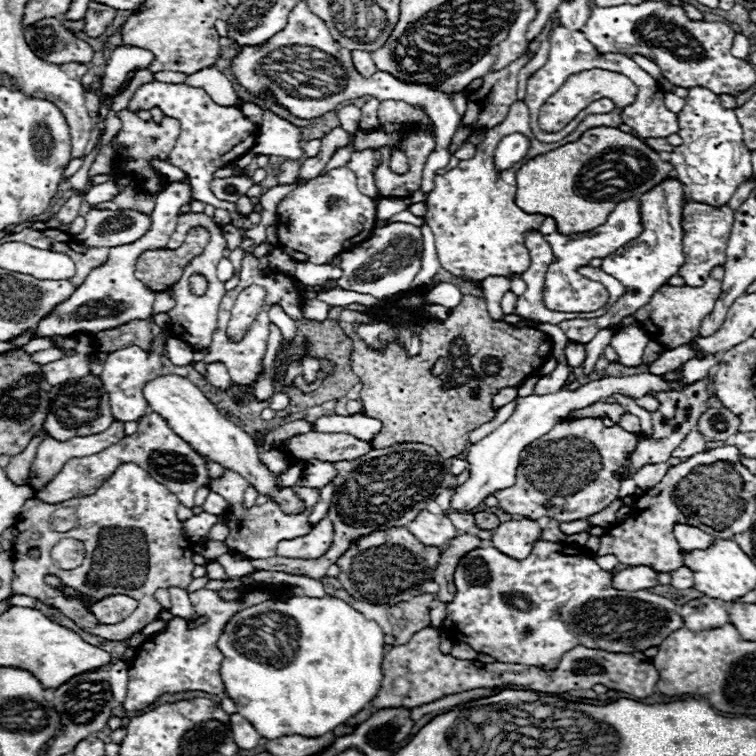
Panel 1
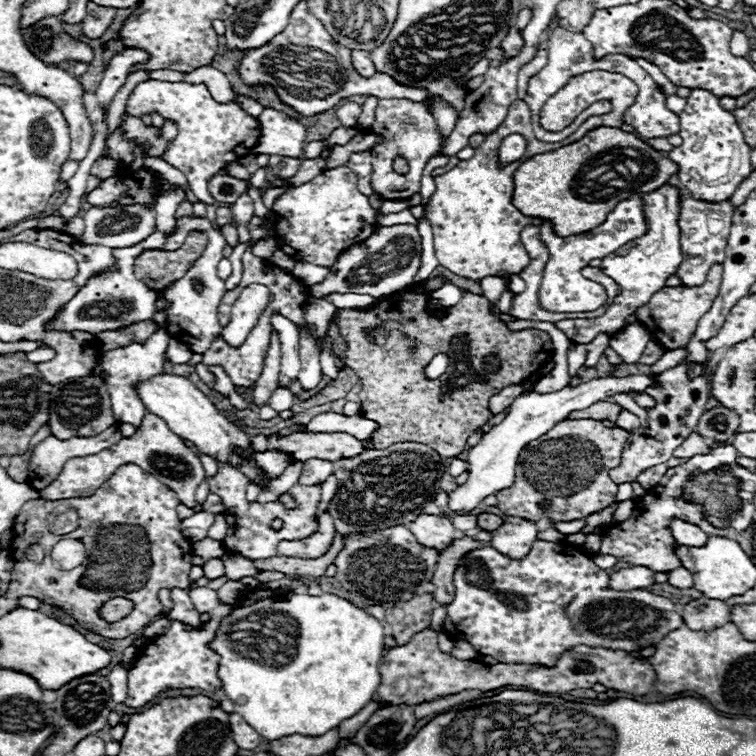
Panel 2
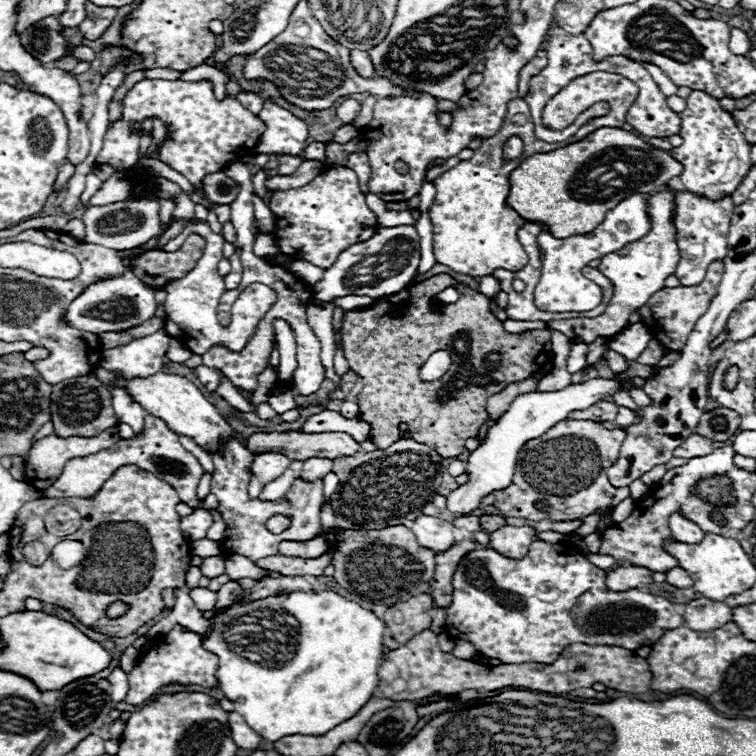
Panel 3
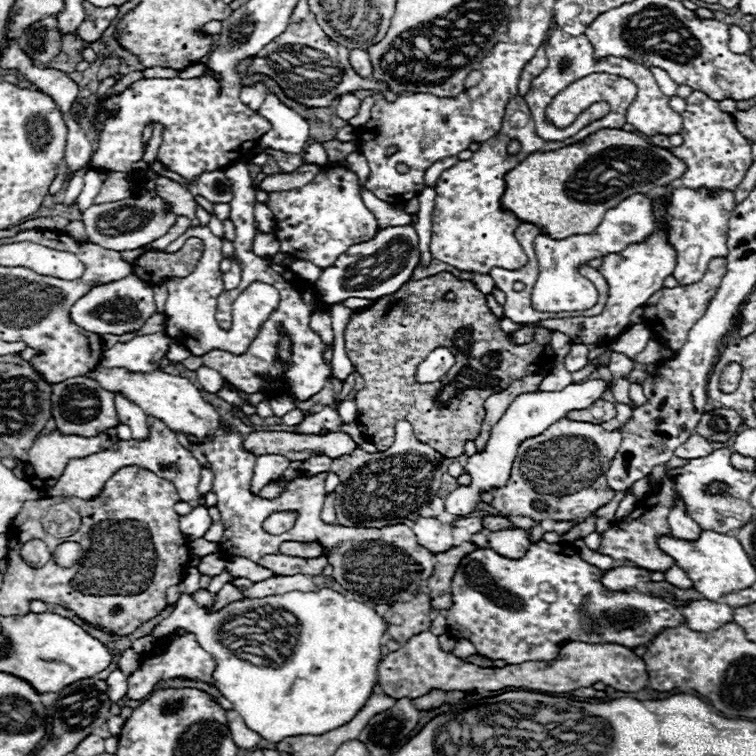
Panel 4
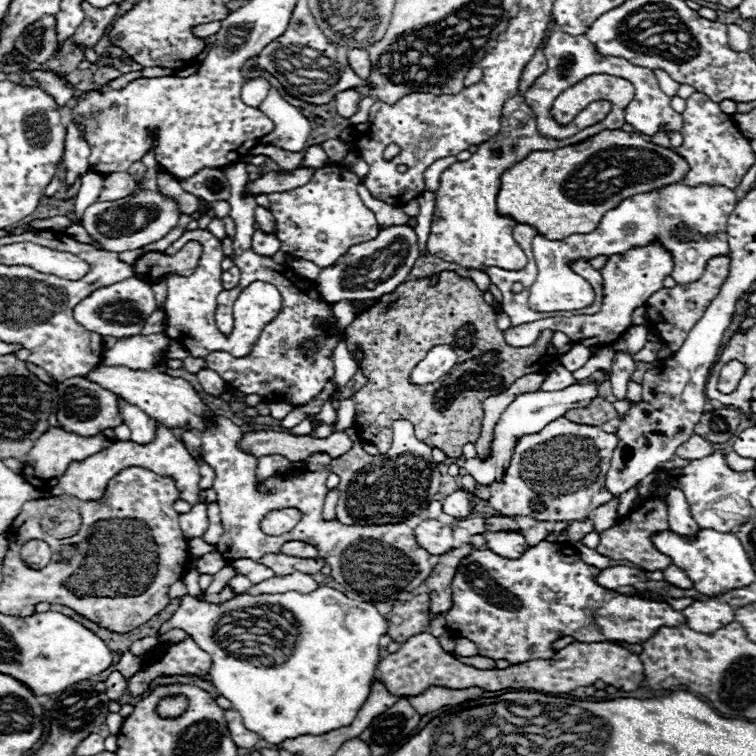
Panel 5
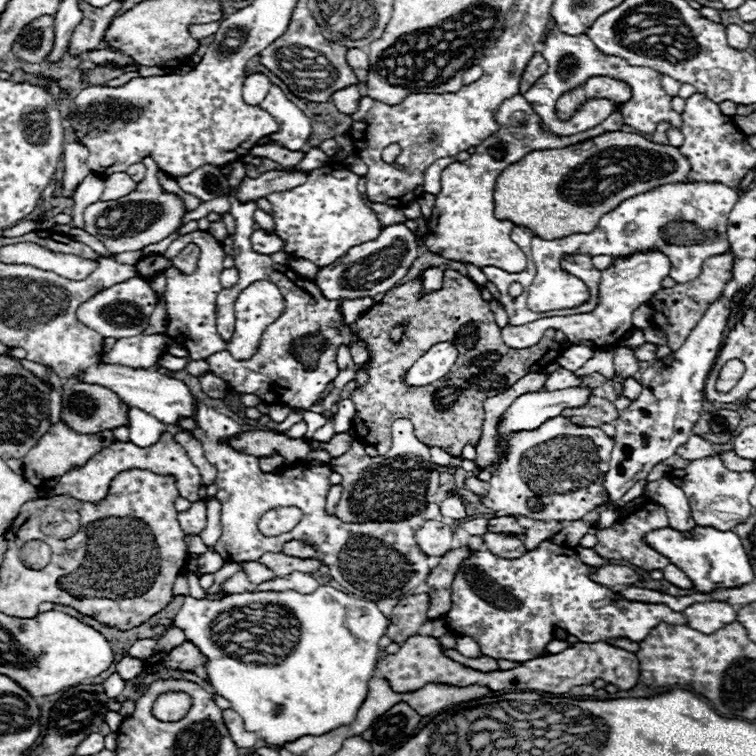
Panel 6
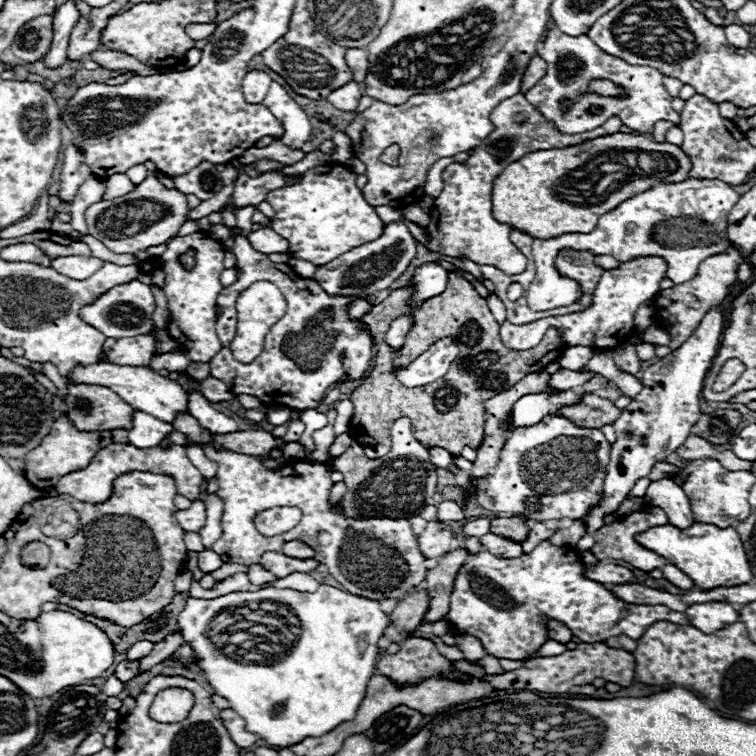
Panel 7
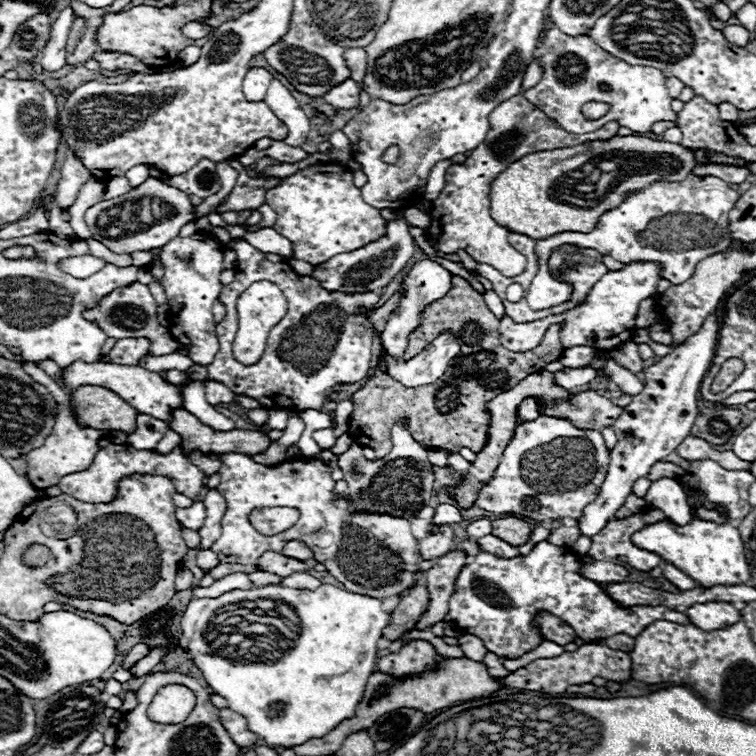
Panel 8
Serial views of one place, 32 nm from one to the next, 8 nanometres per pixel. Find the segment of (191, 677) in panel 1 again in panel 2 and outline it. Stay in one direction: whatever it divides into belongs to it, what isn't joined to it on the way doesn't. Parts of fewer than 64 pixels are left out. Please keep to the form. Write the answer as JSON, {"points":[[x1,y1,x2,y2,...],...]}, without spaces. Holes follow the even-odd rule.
{"points":[[194,588,190,590,190,598,196,604,196,610,200,614,208,614,208,622,204,626,204,630,190,630,184,628,184,624,176,622,172,624,172,628,164,634,154,638,154,644,148,642,144,646,144,650,138,652,138,658,132,666,132,670,128,670,128,696,126,696,126,706,130,708,142,708,146,706,146,702,154,700,158,696,158,692,166,690,166,688,202,688,202,690,220,690,220,678,218,678,218,662,220,656,216,656,216,652,212,652,208,648,208,640,212,640,212,636,218,630,218,624,224,616,228,616,228,612,234,608,232,604,220,604,218,596,214,590,208,588]]}

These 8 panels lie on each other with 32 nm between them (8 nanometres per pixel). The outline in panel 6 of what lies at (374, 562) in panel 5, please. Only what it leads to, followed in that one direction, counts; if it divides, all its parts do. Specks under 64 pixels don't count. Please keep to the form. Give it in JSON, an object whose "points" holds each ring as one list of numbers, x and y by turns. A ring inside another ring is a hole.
{"points":[[194,398,194,410,196,410,196,418,200,420,200,434,198,438,202,440,202,446,204,446,204,456,216,466,218,470,218,476,216,476,216,486,218,486,218,494,216,498,220,498,222,502,222,536,220,540,212,546,214,552,218,552,224,562,256,562,264,552,282,552,282,544,284,542,290,542,290,540,300,540,300,542,306,542,310,544,312,548,316,548,318,556,316,560,320,560,322,564,326,564,330,568,330,576,342,584,350,594,356,594,360,598,366,598,366,600,384,600,384,598,404,598,406,594,410,594,416,586,420,586,426,576,428,576,428,556,424,556,424,552,420,552,418,544,416,544,416,536,414,536,414,530,408,526,406,520,400,520,400,522,342,522,338,516,330,516,326,512,326,494,330,490,330,466,310,466,306,462,300,462,300,464,292,464,280,472,262,472,260,470,260,464,258,464,258,458,256,456,248,456,248,454,242,454,242,452,236,452,232,450,230,446,226,446,226,442,220,442,220,440,226,440,228,436,234,436,236,432,240,432,240,426,208,408,200,398],[280,506,296,506,302,510,302,520,286,534,280,534,280,536,264,536,260,534,260,530,256,528,256,518,260,518,266,510,272,510,272,508,280,508]]}

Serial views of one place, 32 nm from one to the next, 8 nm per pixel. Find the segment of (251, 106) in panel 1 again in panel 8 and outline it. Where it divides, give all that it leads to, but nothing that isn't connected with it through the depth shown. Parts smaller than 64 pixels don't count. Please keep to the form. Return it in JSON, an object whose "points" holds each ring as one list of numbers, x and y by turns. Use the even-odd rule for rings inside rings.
{"points":[[250,68,244,78,244,96,248,100,264,100,272,74,266,68]]}

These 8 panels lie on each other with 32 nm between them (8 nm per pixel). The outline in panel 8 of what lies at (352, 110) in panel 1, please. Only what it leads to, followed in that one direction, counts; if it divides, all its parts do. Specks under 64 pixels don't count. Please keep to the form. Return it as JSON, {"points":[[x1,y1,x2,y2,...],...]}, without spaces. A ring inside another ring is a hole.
{"points":[[346,78,342,84,332,86,328,90,328,94,324,94,324,98,328,104,332,104,336,108,356,108,358,94,360,94,360,86,352,78]]}

